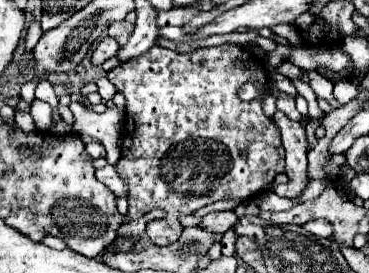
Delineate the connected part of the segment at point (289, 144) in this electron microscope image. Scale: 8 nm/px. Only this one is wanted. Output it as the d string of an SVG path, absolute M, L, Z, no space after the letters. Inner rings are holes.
M276 110L274 114L274 122L282 134L282 146L286 150L286 174L290 178L288 184L274 186L274 192L284 198L296 198L309 182L308 162L306 162L306 154L308 154L306 130L302 124L290 120L280 110Z

